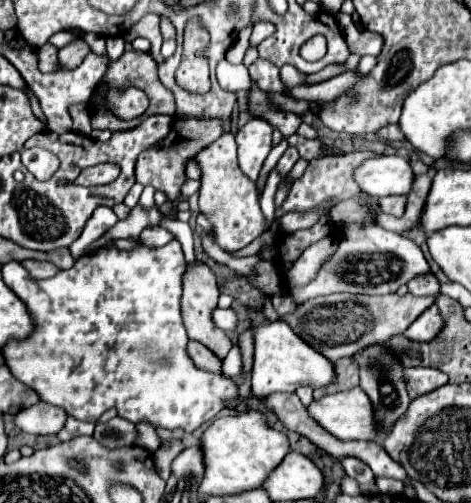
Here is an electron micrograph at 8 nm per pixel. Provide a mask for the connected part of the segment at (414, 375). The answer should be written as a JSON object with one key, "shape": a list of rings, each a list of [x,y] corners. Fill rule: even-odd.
{"shape":[[[405,368],[405,382],[409,398],[415,400],[421,394],[427,394],[443,384],[447,384],[447,374],[435,368]]]}

